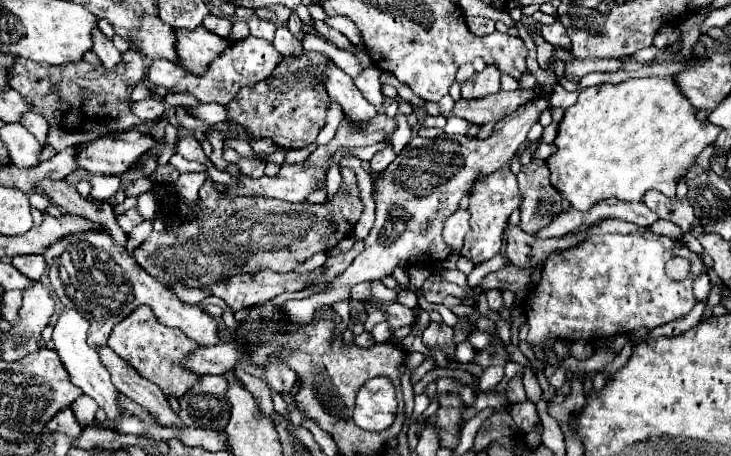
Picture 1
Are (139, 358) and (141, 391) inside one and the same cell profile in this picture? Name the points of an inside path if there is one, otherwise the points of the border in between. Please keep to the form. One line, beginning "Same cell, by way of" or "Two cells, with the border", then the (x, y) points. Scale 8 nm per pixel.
Two cells, with the border (107, 347), (116, 352), (133, 369), (136, 369), (140, 376), (160, 387), (161, 391), (168, 398)

